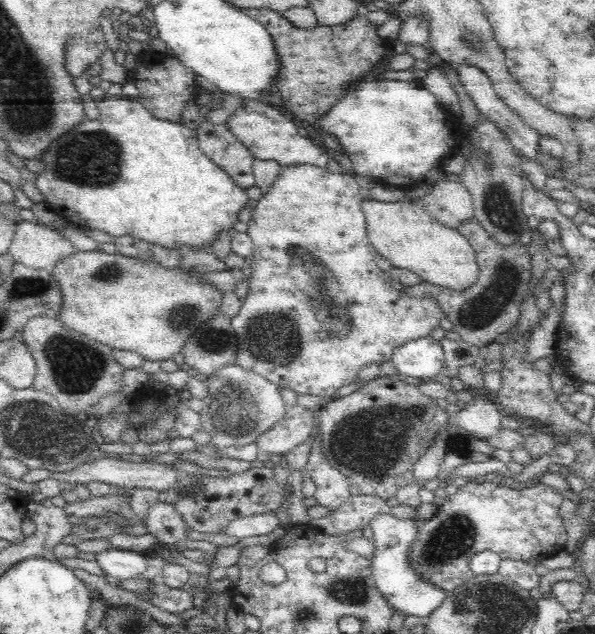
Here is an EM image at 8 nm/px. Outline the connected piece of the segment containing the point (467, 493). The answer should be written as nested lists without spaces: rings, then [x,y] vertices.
[[[467,482],[454,496],[448,496],[434,518],[427,520],[417,530],[416,538],[409,550],[410,563],[414,565],[414,569],[422,579],[450,593],[475,576],[469,568],[469,561],[472,554],[480,550],[491,550],[499,554],[501,559],[526,562],[540,560],[551,553],[562,551],[566,544],[567,533],[559,509],[565,499],[560,490],[555,490],[554,487],[546,486],[542,482],[517,489]]]

